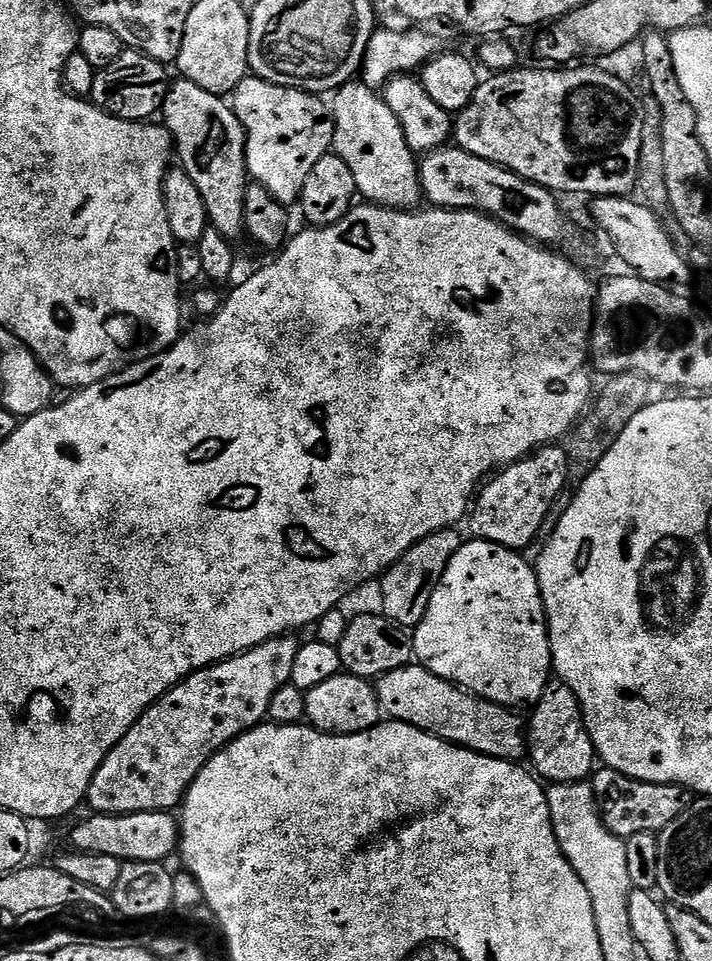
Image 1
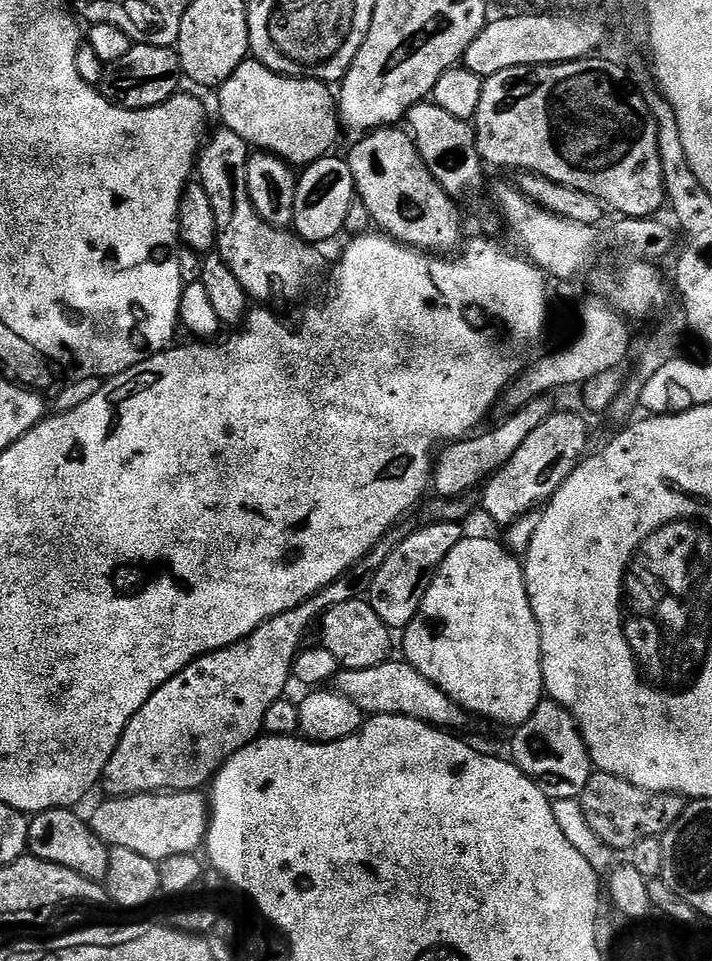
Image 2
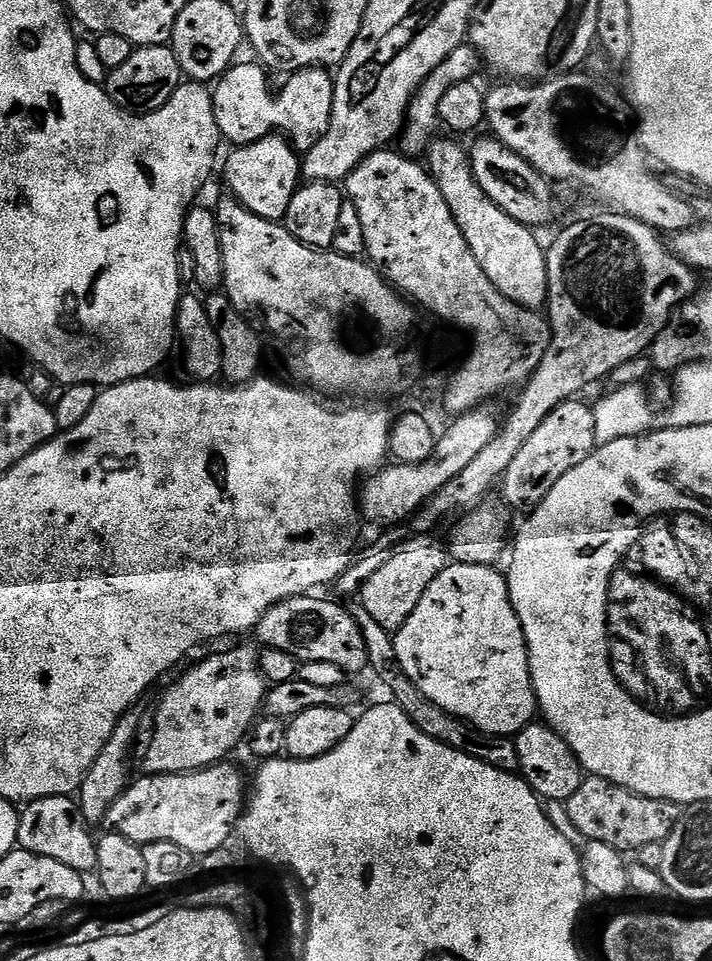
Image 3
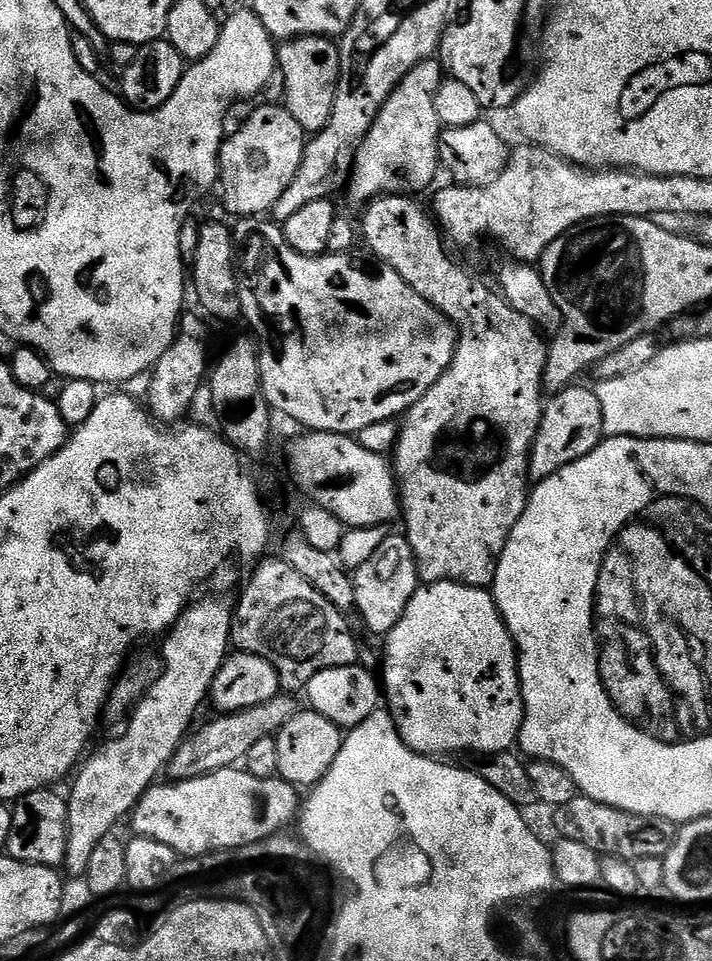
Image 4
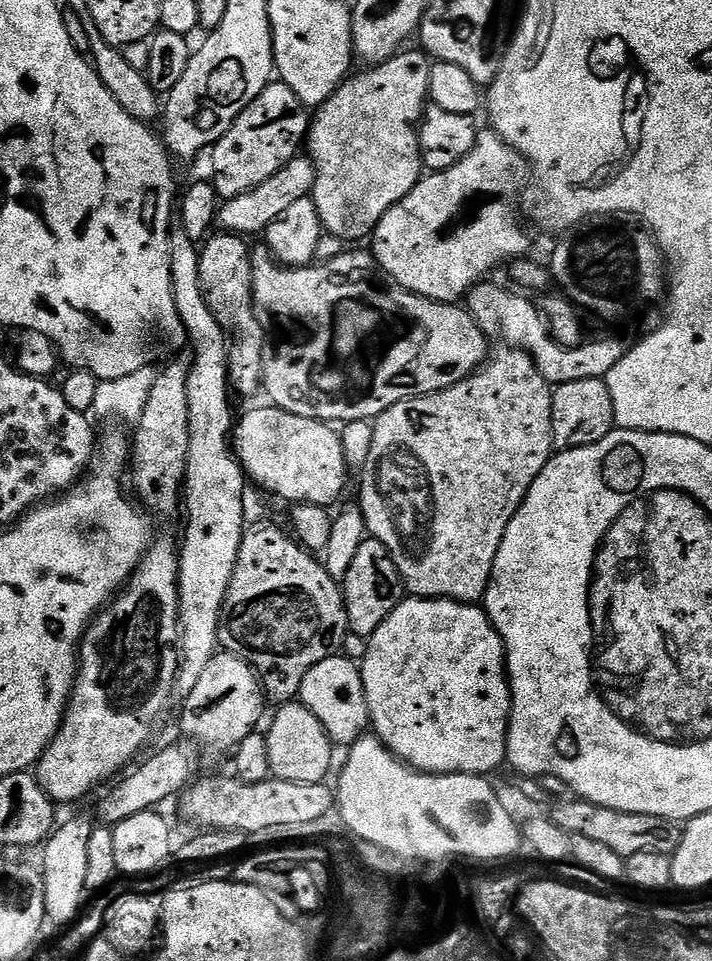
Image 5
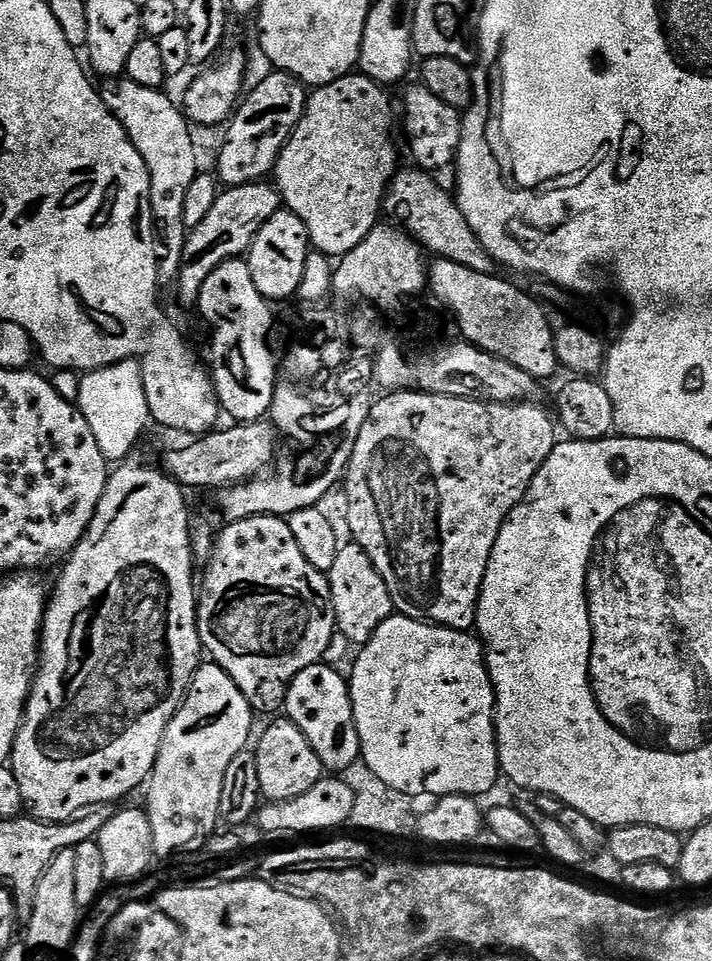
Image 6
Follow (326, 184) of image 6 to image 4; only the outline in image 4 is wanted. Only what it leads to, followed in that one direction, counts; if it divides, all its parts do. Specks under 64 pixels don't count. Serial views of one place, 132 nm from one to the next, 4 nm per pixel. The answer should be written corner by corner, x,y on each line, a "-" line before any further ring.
429,58
423,60
421,64
416,64
405,74
400,80
400,85
394,89
388,95
388,101
381,106
380,112
376,115
376,120
372,124
372,128
364,136
360,142
359,148
354,153
354,159
352,162
352,170
350,173
350,179
346,185
346,193
348,192
348,200
352,204
360,204
359,206
367,205
369,202
385,195
385,194
420,194
416,192
424,192
432,183
436,180
436,171
441,171
442,165
440,162
440,133
442,131
442,125
438,118
437,112
434,110
434,98
438,94
438,86
440,81
445,79
446,73
439,61
436,58

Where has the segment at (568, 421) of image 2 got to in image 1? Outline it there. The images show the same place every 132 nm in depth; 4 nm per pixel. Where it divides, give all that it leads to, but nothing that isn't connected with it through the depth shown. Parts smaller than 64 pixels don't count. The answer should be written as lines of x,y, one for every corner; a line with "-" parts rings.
560,446
537,448
532,455
525,456
516,464
509,464
499,475
483,485
482,491
475,497
474,511
470,516
471,535
477,540
485,540
503,548
525,550
543,530
560,491
567,484
567,451
563,447
560,449

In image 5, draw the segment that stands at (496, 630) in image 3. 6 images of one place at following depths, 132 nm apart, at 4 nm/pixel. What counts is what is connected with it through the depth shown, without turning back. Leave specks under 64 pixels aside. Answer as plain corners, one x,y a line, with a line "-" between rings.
404,598
401,599
400,605
388,615
382,622
382,626
378,626
378,630
374,630
374,634
367,637
366,644
369,648
364,652
364,660
359,661
360,673
362,674
362,682
364,683
364,693
366,694
366,702
368,703
368,719
370,721
371,731
374,733
377,740
381,740
392,755
398,760
403,760
409,768
425,774
463,774
465,776
483,776
487,777
488,772
492,772
501,763
505,763
508,754
508,723
510,722
510,714
512,713
512,687
508,685
508,662
504,655
504,643
502,638
496,632
496,628
490,622
487,612
483,607
476,604
462,604
459,600
429,600
427,598

